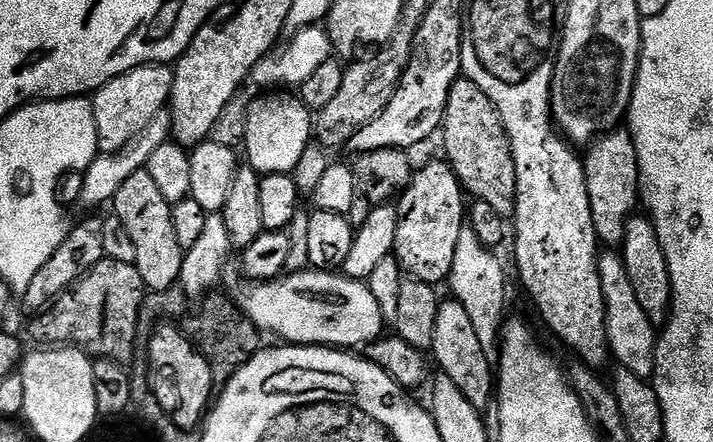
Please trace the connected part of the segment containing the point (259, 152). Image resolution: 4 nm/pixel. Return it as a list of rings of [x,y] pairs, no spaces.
[[[270,92],[256,99],[244,117],[243,145],[249,167],[260,175],[270,173],[293,173],[302,153],[314,136],[314,116],[311,109],[288,92]]]

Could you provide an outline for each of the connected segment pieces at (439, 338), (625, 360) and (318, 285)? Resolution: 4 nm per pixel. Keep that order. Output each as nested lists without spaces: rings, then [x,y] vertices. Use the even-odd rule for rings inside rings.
[[[453,298],[445,299],[438,310],[438,322],[434,326],[434,342],[430,352],[434,360],[436,355],[436,360],[440,363],[439,371],[453,380],[454,386],[469,400],[470,406],[477,410],[484,410],[487,404],[489,407],[494,392],[494,368],[493,365],[492,368],[488,365],[490,356],[483,352],[469,315]]]
[[[604,250],[598,256],[598,274],[602,282],[602,294],[606,306],[606,330],[608,331],[608,347],[610,356],[619,367],[630,370],[630,374],[638,374],[645,378],[651,377],[656,370],[656,342],[658,328],[646,318],[646,310],[642,310],[637,296],[634,294],[634,286],[630,286],[630,274],[626,274],[623,255],[616,250]]]
[[[307,270],[308,272],[296,272],[293,276],[284,274],[279,279],[267,282],[249,283],[249,288],[244,292],[244,304],[242,311],[250,317],[261,333],[273,332],[281,336],[281,341],[292,346],[327,346],[337,350],[356,350],[361,346],[367,346],[377,339],[376,320],[378,313],[374,294],[369,290],[367,283],[359,280],[349,280],[343,274],[337,274],[332,270]]]

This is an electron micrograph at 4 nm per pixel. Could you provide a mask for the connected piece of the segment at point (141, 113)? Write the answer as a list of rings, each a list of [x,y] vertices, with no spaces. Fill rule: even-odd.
[[[147,64],[106,82],[106,86],[94,93],[91,101],[101,153],[120,152],[130,138],[150,126],[154,114],[165,111],[172,94],[172,73],[167,64]]]

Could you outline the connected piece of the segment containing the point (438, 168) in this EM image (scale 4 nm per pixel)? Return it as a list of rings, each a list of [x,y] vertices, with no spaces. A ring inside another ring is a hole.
[[[443,159],[432,160],[425,168],[417,167],[398,200],[398,234],[394,234],[392,251],[400,264],[401,273],[413,280],[421,280],[433,286],[440,286],[447,281],[454,265],[454,254],[458,245],[458,236],[466,226],[466,193],[460,187],[460,180],[452,168]]]

